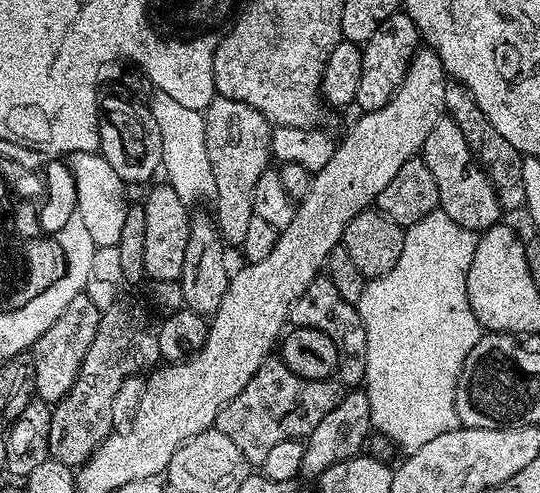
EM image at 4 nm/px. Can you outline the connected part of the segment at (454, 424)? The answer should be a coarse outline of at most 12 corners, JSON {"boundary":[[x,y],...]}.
{"boundary":[[439,209],[356,306],[371,428],[409,453],[459,427],[484,328],[475,232]]}

